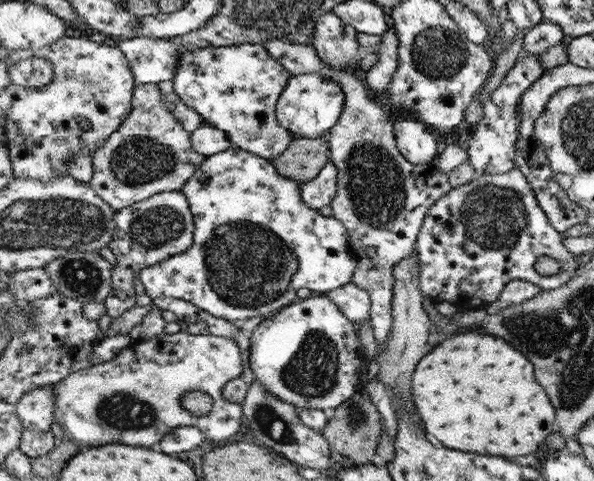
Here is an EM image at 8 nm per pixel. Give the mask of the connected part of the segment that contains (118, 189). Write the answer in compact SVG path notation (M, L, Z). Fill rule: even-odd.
M161 84L137 86L134 111L120 131L94 154L92 186L117 210L149 200L170 190L182 190L209 159L193 145L193 132L166 105Z

